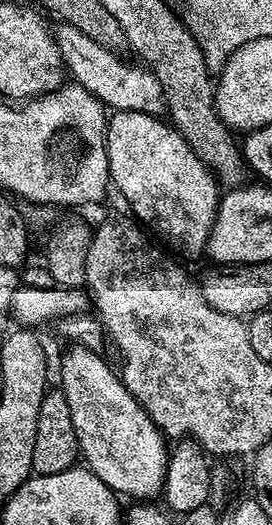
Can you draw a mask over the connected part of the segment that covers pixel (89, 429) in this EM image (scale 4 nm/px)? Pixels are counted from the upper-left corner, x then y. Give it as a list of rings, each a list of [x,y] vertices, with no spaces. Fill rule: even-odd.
[[[77,344],[68,349],[60,362],[60,389],[71,409],[72,424],[76,429],[79,453],[87,469],[100,477],[110,490],[125,497],[130,496],[140,502],[157,499],[166,479],[169,447],[165,435],[154,421],[147,416],[141,404],[128,392],[121,377],[106,364],[95,350]]]

